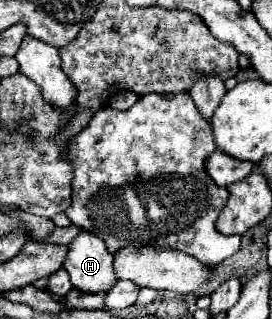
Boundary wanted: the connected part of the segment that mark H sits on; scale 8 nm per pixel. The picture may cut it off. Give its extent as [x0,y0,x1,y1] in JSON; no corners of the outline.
[63,231,119,293]

